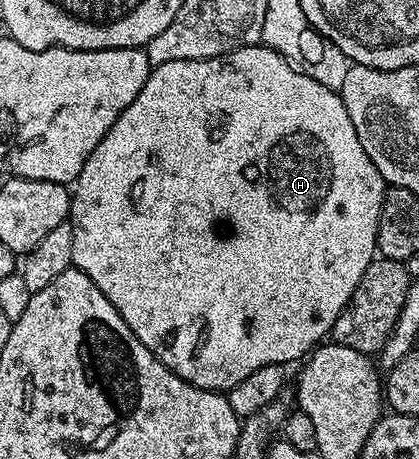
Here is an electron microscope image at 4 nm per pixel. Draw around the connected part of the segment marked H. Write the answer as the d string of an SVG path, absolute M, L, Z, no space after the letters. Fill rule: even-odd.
M257 44L240 46L217 58L170 60L170 64L149 69L146 84L134 96L134 104L114 120L110 132L102 136L98 148L82 164L82 172L70 194L74 232L72 266L86 272L98 284L102 296L114 304L130 332L170 372L203 390L227 392L234 384L246 380L250 372L258 372L258 368L299 363L331 335L334 320L338 320L351 300L358 280L362 280L362 272L377 257L376 237L385 189L384 178L374 168L374 160L366 156L366 148L362 148L362 140L358 140L358 132L350 124L350 112L346 112L339 93L298 72L278 52Z

